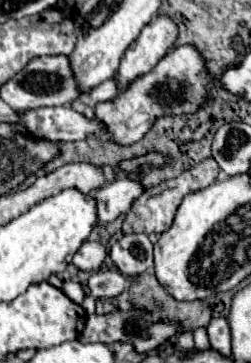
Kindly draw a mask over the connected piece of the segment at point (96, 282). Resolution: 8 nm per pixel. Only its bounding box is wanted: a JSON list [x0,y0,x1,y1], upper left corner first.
[81,269,128,314]

